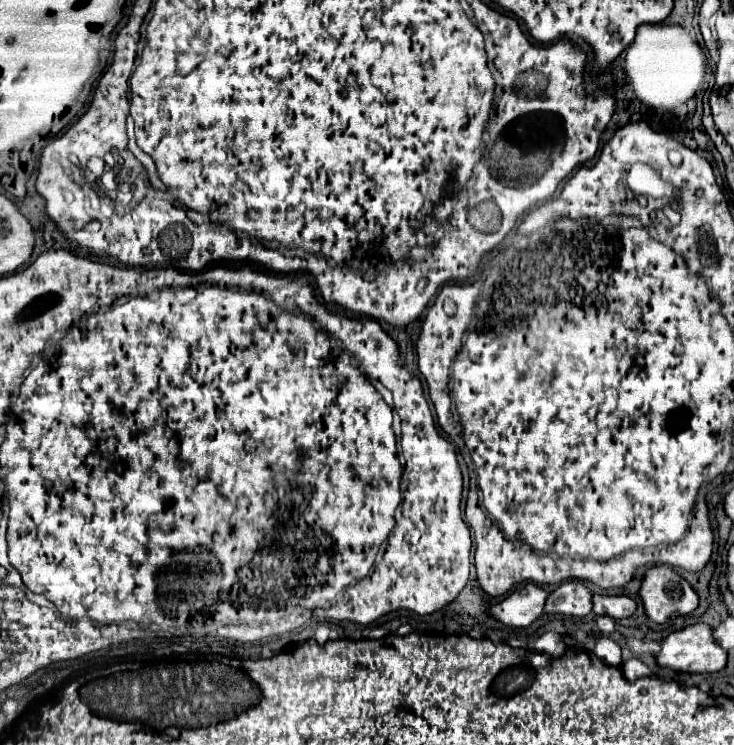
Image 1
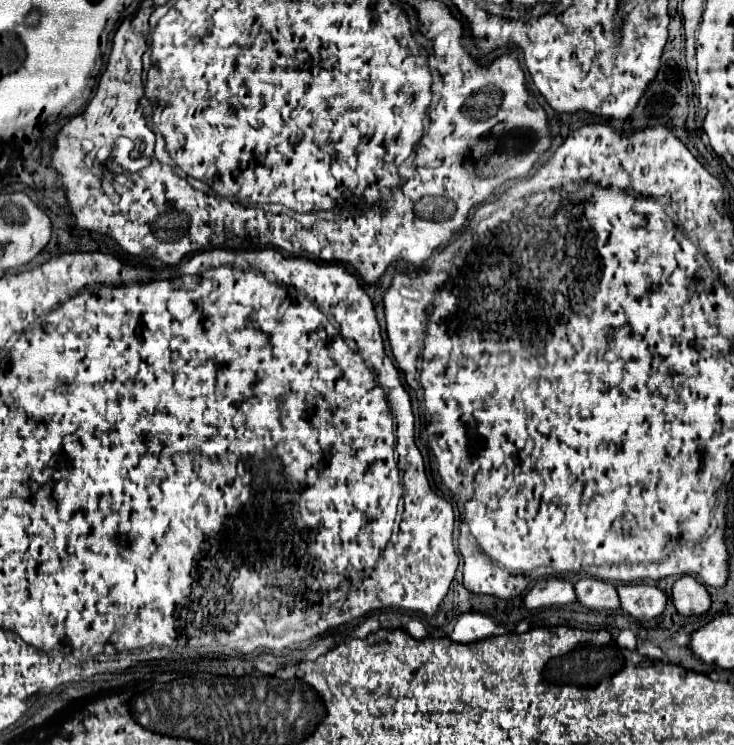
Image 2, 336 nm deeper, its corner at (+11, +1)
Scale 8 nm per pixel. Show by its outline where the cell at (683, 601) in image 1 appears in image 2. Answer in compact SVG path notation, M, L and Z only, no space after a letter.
M682 576L674 584L672 602L682 616L700 616L712 606L708 590L692 576Z

